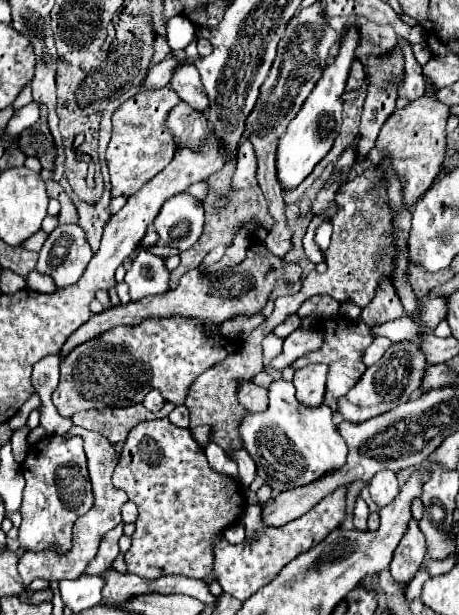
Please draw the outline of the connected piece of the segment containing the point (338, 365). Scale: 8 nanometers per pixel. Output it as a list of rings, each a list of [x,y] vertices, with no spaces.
[[[327,319],[327,321],[319,321],[319,331],[323,331],[325,335],[325,343],[319,351],[307,353],[303,357],[299,357],[291,365],[295,369],[300,369],[307,363],[325,363],[329,365],[329,377],[327,377],[327,397],[325,403],[333,409],[333,413],[337,413],[337,401],[339,397],[347,395],[349,389],[355,387],[355,383],[361,379],[361,375],[365,373],[365,363],[361,361],[361,353],[363,349],[367,349],[371,345],[371,331],[363,321],[349,321],[349,319]]]

